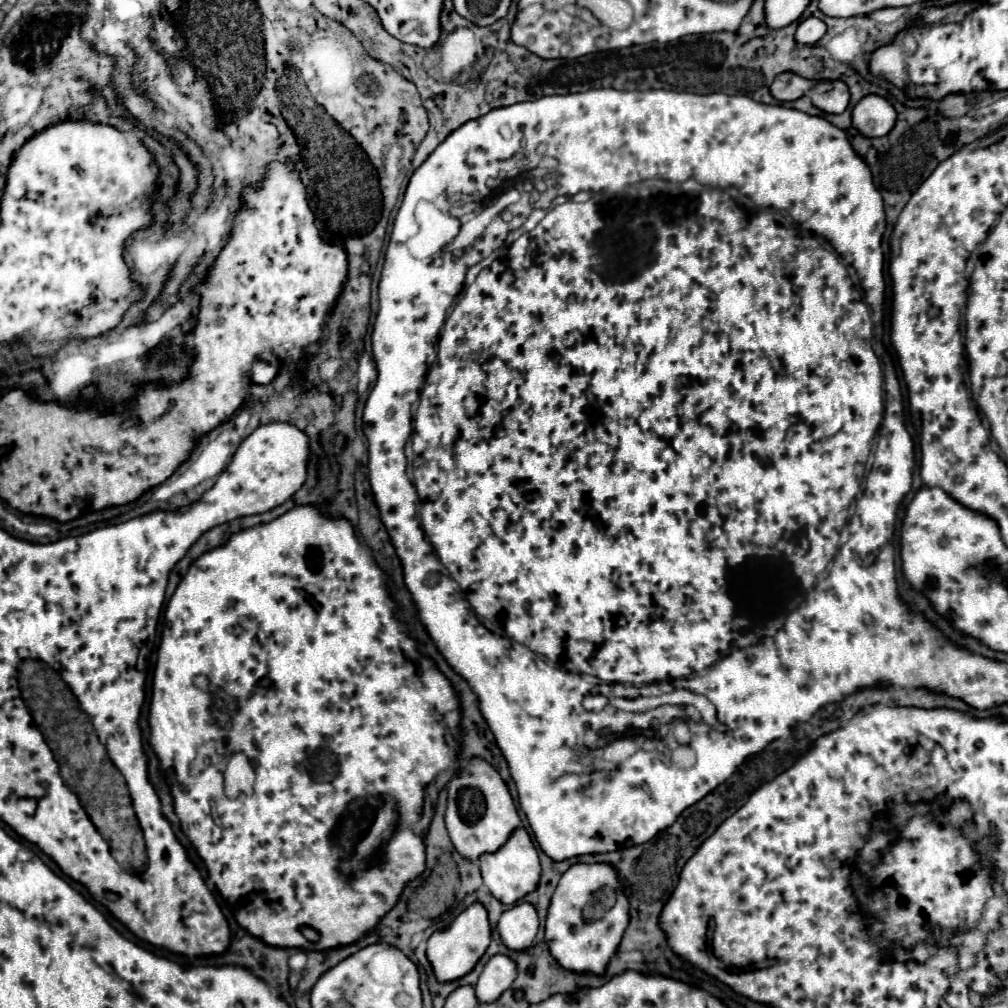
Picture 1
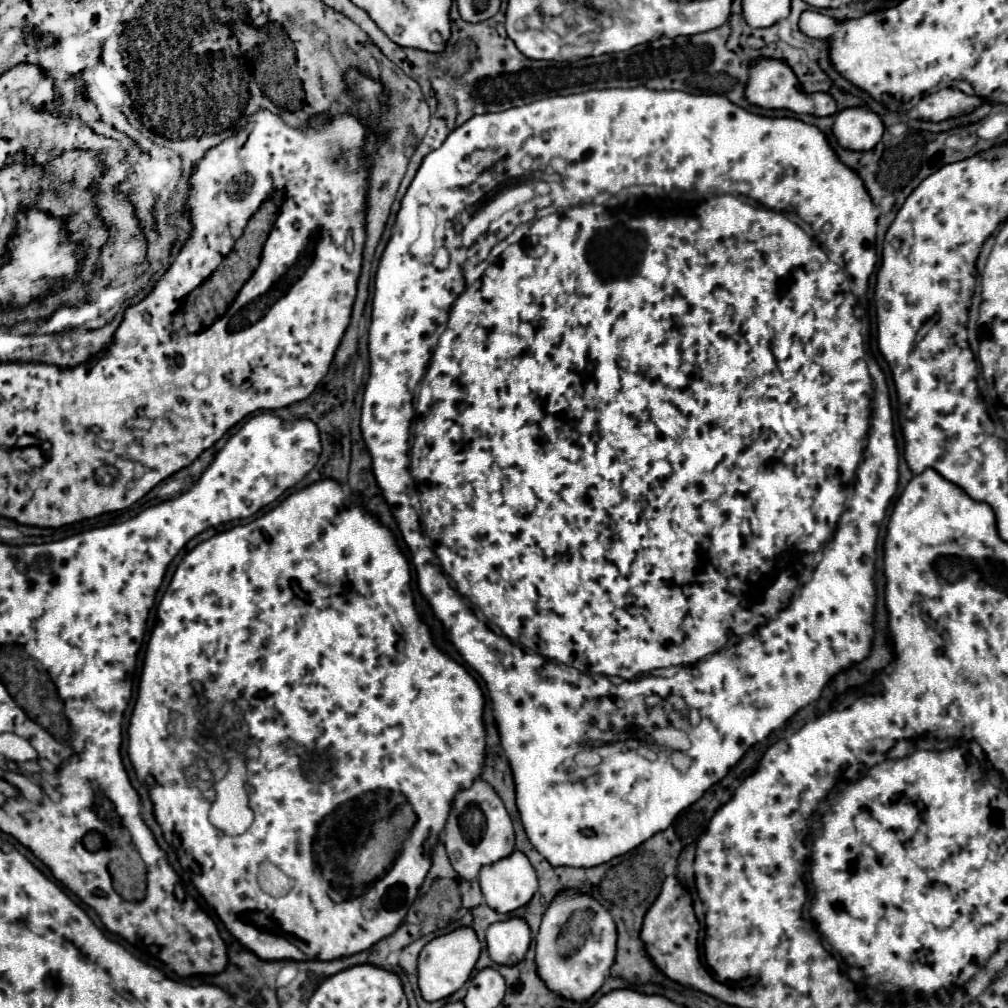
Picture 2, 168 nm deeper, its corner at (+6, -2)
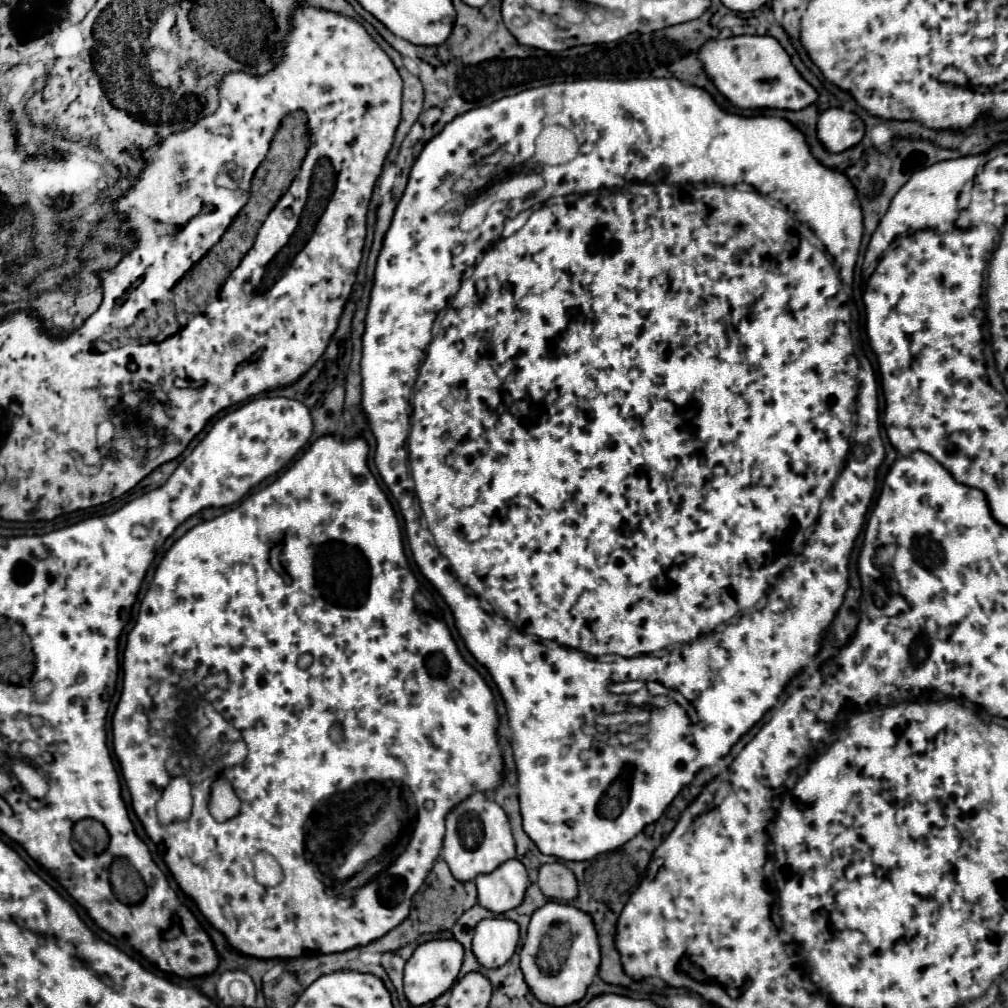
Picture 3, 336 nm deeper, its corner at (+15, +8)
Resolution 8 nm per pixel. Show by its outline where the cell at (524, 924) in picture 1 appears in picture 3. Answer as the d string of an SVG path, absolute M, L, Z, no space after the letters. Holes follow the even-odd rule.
M505 917L479 921L473 937L473 953L483 967L501 967L511 959L519 943L519 925Z

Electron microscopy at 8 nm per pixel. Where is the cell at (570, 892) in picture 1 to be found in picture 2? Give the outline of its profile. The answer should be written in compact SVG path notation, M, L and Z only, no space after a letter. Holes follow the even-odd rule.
M574 891L560 893L552 901L552 905L546 909L538 937L536 937L536 967L546 987L550 987L550 991L554 991L556 995L568 1001L576 1001L576 1003L588 1001L602 987L614 963L614 955L616 955L616 927L614 927L610 913L600 903L594 903L594 899L586 899L586 895L574 895ZM580 909L592 909L596 915L596 921L592 919L592 931L586 937L586 943L582 945L582 949L576 951L572 957L562 959L556 953L556 937L560 935L560 929L570 919L570 915Z

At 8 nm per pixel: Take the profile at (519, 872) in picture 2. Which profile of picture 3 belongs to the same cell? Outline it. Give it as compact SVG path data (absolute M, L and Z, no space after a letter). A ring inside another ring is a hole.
M513 859L501 863L493 873L477 877L475 885L479 903L485 909L493 913L505 913L523 901L525 889L529 887L529 877L525 865L519 859Z

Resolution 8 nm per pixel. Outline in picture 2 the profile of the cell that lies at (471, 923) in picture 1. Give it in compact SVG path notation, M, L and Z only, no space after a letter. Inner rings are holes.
M470 927L456 929L448 935L442 935L430 941L418 957L418 987L420 987L422 999L432 1003L456 993L470 979L472 967L478 961L478 955L480 955L480 941L476 939L476 933Z

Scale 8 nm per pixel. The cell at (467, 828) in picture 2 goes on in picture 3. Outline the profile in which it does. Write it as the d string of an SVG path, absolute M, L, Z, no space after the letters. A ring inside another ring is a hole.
M473 793L455 805L445 819L445 837L441 857L447 861L451 873L459 881L473 881L479 873L491 873L503 861L515 857L515 841L505 811L487 797L487 793Z

